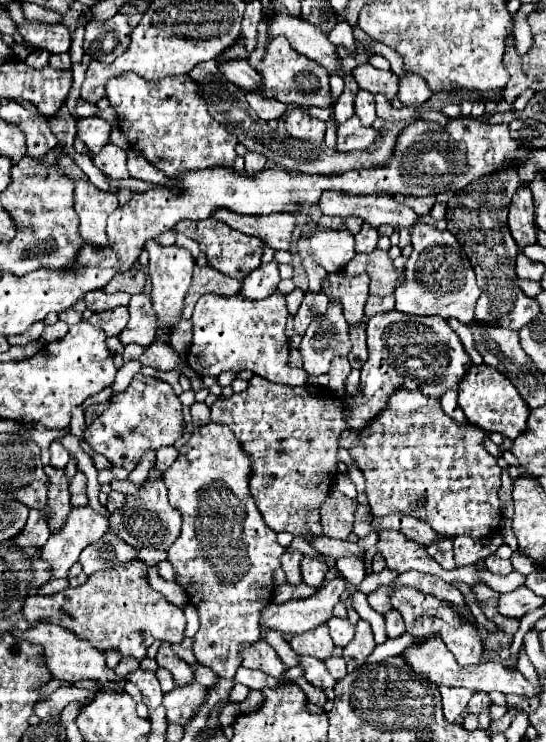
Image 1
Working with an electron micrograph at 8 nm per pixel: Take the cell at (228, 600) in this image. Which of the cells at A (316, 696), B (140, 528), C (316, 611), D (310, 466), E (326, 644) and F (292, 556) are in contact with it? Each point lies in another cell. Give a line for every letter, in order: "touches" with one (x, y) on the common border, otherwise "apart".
A: apart
B: touches (176, 509)
C: touches (261, 620)
D: touches (251, 472)
E: apart
F: touches (280, 557)

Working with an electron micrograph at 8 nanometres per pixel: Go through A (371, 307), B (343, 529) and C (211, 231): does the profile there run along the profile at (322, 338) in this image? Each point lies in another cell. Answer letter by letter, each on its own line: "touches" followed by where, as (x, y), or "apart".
A: apart
B: apart
C: apart

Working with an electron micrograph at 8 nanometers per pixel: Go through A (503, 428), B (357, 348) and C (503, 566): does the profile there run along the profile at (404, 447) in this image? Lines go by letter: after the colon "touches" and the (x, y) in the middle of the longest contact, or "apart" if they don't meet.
A: touches (479, 427)
B: apart
C: apart

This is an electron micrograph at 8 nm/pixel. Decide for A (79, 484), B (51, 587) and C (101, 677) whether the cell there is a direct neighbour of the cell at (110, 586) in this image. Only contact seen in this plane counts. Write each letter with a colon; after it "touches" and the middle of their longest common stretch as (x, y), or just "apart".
A: apart
B: touches (50, 594)
C: touches (71, 631)

